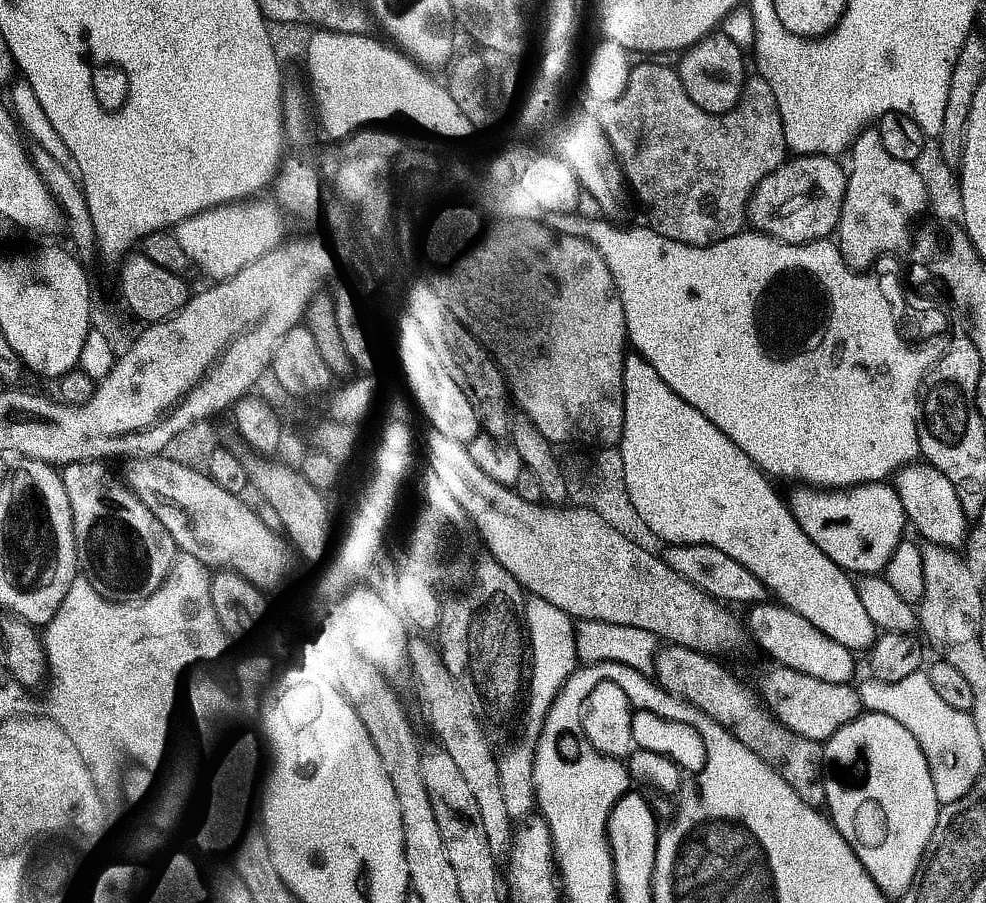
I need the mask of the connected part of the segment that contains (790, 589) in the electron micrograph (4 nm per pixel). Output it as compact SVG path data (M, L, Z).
M632 354L625 362L627 408L622 451L625 456L626 486L633 510L665 545L700 545L713 547L740 562L756 575L769 593L783 607L797 612L822 634L849 648L854 654L867 653L878 639L876 623L866 614L853 577L822 554L794 518L791 507L776 493L777 485L762 471L761 465L741 448L714 422L710 422L694 406L674 394L658 371L644 359Z

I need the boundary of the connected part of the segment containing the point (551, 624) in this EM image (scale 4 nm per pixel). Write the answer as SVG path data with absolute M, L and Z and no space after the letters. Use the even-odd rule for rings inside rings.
M533 599L526 609L526 619L531 637L530 690L535 692L536 700L548 700L550 703L555 704L568 679L575 675L578 665L581 663L579 646L577 644L577 625L574 623L573 617L569 616L567 612L558 610L558 606L538 599Z

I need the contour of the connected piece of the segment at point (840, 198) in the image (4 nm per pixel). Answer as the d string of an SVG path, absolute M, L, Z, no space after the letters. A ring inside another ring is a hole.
M801 156L791 161L785 174L770 178L757 189L756 201L752 206L752 220L765 236L779 240L782 244L814 244L827 241L837 235L844 219L844 204L848 201L849 173L839 168L835 159L826 156Z

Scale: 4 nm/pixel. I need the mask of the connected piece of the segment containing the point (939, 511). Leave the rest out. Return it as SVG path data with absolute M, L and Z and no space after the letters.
M922 462L903 469L895 479L894 487L902 498L909 525L913 529L916 527L925 536L923 539L927 543L936 544L940 548L963 549L963 544L968 540L970 517L962 510L958 490L954 490L954 482L950 482L946 474Z

